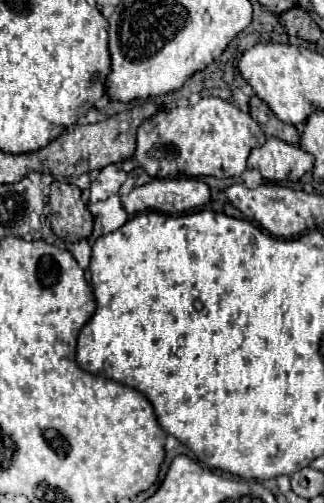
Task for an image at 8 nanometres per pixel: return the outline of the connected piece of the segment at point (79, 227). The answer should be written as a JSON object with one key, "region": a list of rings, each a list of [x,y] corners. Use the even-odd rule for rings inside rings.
{"region":[[[53,180],[49,194],[49,220],[53,232],[69,244],[87,238],[93,230],[93,214],[83,202],[81,190],[69,182]]]}

